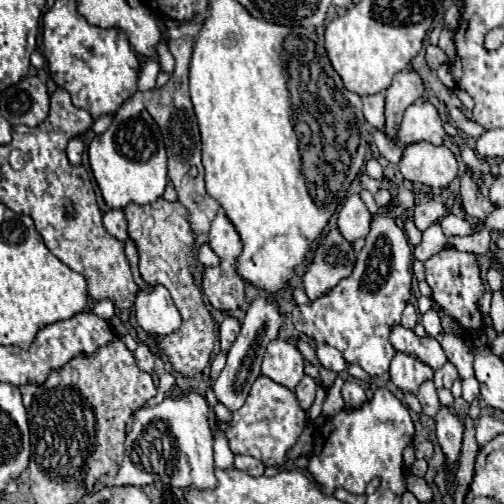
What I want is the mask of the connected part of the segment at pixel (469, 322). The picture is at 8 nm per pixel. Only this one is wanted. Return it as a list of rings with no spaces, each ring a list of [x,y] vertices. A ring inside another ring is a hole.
[[[444,248],[436,256],[426,262],[426,282],[434,292],[434,300],[444,308],[444,312],[454,318],[460,328],[464,340],[472,340],[482,332],[482,314],[478,310],[478,298],[482,296],[482,280],[476,258],[472,252],[458,252],[454,248]]]

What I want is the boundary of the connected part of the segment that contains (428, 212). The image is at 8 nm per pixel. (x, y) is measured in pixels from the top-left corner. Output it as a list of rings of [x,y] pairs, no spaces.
[[[426,200],[426,202],[420,202],[416,204],[414,208],[414,222],[418,226],[418,230],[426,230],[430,224],[438,222],[444,214],[446,214],[446,206],[442,202],[436,202],[436,200]]]

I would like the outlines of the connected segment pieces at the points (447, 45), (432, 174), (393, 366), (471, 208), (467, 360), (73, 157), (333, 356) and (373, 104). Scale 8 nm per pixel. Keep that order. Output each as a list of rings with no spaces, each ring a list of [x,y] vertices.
[[[444,28],[444,30],[442,30],[442,34],[440,34],[440,44],[438,44],[438,46],[440,46],[440,48],[446,52],[446,54],[448,54],[448,63],[453,61],[456,53],[453,37],[454,34],[452,34],[448,28]]]
[[[428,142],[406,144],[402,148],[398,168],[406,180],[438,188],[448,186],[458,176],[458,162],[444,144],[440,146]]]
[[[396,352],[390,362],[390,378],[402,392],[416,392],[416,388],[432,376],[434,370],[410,354]]]
[[[466,172],[460,180],[460,198],[462,198],[462,208],[470,218],[476,220],[486,220],[490,216],[490,212],[494,210],[492,202],[488,202],[476,184],[476,176],[472,172]]]
[[[444,334],[440,344],[442,344],[448,360],[458,368],[460,378],[472,378],[474,376],[474,368],[472,368],[474,354],[470,352],[468,344],[460,336],[452,336],[452,334]]]
[[[72,138],[70,142],[68,142],[68,160],[72,162],[72,166],[78,166],[80,164],[80,158],[82,158],[82,150],[84,150],[84,144],[82,144],[82,140],[78,140],[78,138]]]
[[[318,344],[318,346],[316,346],[316,356],[318,356],[318,362],[320,362],[324,368],[328,368],[328,370],[342,372],[342,370],[346,368],[344,356],[342,356],[336,348],[332,348],[332,346],[328,346],[328,344]]]
[[[374,94],[374,96],[364,96],[362,98],[364,104],[364,116],[366,120],[376,126],[376,128],[384,128],[384,94]]]

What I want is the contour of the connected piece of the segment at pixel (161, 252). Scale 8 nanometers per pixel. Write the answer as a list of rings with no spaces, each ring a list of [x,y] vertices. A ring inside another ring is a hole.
[[[160,198],[146,206],[128,204],[128,208],[124,208],[124,216],[128,220],[128,236],[140,254],[142,278],[148,280],[148,284],[166,286],[182,316],[182,324],[174,332],[152,338],[176,372],[194,378],[210,364],[216,334],[212,314],[202,300],[202,290],[194,282],[194,232],[188,224],[188,210],[178,200],[168,202]]]

